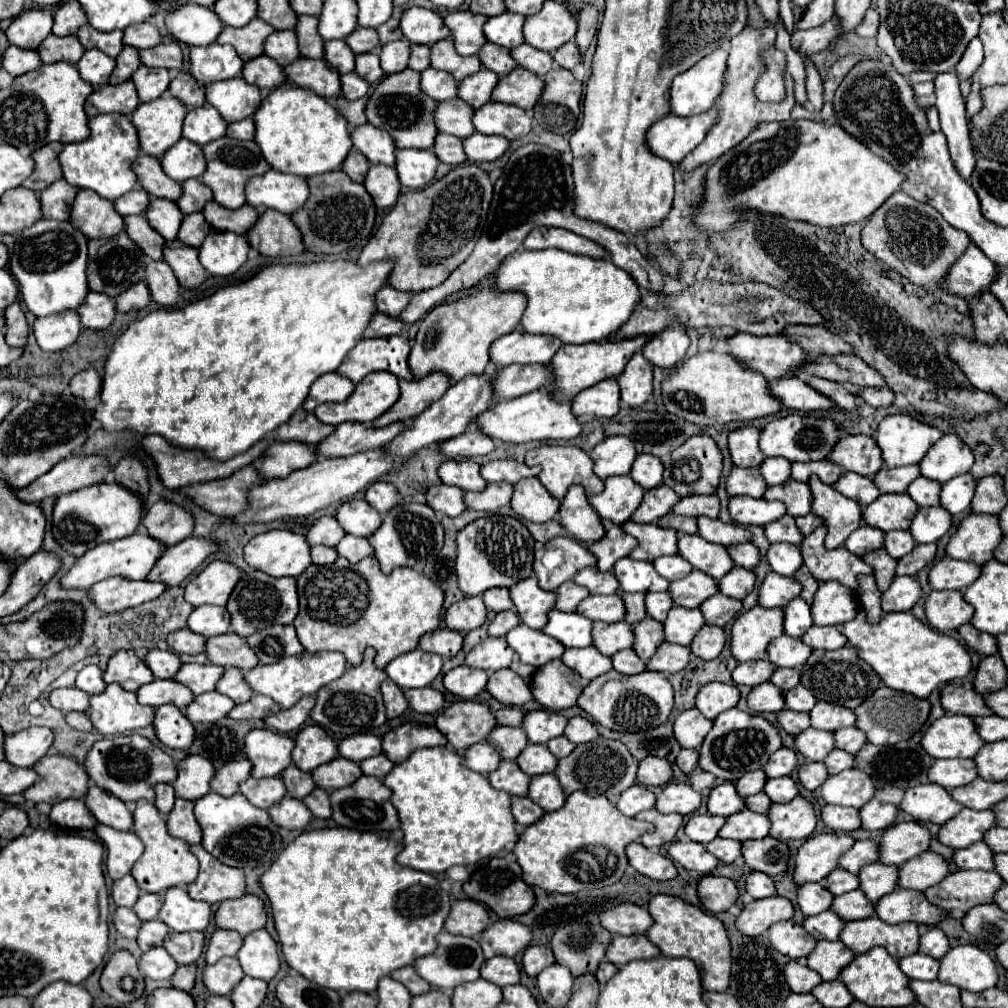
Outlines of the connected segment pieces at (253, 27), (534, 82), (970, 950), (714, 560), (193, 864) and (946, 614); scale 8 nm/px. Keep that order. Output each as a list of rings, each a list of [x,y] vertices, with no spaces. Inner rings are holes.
[[[252,19],[248,25],[238,27],[238,29],[236,27],[224,27],[216,41],[232,45],[244,61],[250,61],[250,59],[264,53],[262,43],[272,31],[274,29],[268,23],[264,23],[262,19]]]
[[[514,67],[514,71],[498,81],[500,83],[492,91],[492,99],[500,103],[512,103],[522,109],[532,109],[544,89],[544,79],[522,67]]]
[[[962,945],[950,949],[944,955],[944,959],[940,961],[938,981],[980,993],[996,985],[998,973],[988,953],[980,951],[974,945]]]
[[[700,535],[678,537],[678,555],[684,557],[694,569],[714,579],[724,577],[734,567],[730,555],[726,553],[726,547],[708,543]]]
[[[136,801],[134,809],[134,827],[132,831],[142,839],[144,843],[144,853],[142,857],[134,863],[130,875],[136,879],[138,887],[146,893],[160,893],[166,891],[168,887],[174,885],[188,885],[196,879],[198,875],[198,859],[188,851],[188,845],[182,839],[174,839],[166,831],[166,821],[160,817],[158,809],[148,803],[148,801]]]
[[[932,591],[924,603],[926,619],[936,631],[958,629],[970,623],[974,609],[966,605],[960,591]]]

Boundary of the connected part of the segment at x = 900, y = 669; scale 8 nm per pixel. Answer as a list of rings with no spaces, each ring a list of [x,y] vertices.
[[[858,611],[852,621],[838,629],[848,637],[848,645],[858,649],[858,657],[874,667],[886,687],[918,695],[918,699],[926,699],[940,683],[970,673],[972,661],[966,649],[956,639],[936,633],[912,613],[884,613],[878,625],[870,625],[864,611]]]

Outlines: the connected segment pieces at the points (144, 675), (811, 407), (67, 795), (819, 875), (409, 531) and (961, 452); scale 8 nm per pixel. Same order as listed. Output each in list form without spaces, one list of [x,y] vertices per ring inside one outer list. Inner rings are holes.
[[[118,651],[108,661],[104,681],[118,683],[126,691],[138,691],[138,687],[154,681],[154,675],[132,651]]]
[[[798,377],[778,379],[778,381],[770,383],[770,391],[772,391],[772,395],[780,397],[784,407],[788,407],[788,409],[796,409],[802,413],[840,411],[838,405],[830,397],[818,393],[816,389],[812,389],[808,383],[804,383]]]
[[[46,755],[38,763],[34,763],[32,769],[40,775],[40,781],[24,791],[24,797],[32,803],[44,801],[44,803],[54,805],[54,803],[60,803],[64,799],[82,799],[88,791],[88,775],[86,775],[84,767],[78,765],[72,757],[64,757],[64,755],[52,755],[50,757],[50,755]]]
[[[822,833],[806,839],[796,853],[796,867],[792,873],[794,883],[820,883],[838,867],[838,857],[852,845],[854,839],[846,833]]]
[[[402,503],[382,517],[382,527],[378,527],[378,531],[368,537],[368,541],[374,547],[374,559],[378,559],[382,573],[390,573],[394,567],[422,571],[422,567],[440,553],[444,543],[444,529],[428,505]]]
[[[944,435],[930,447],[926,459],[918,463],[920,475],[926,479],[934,479],[938,483],[946,483],[952,477],[968,473],[974,463],[974,455],[966,443],[960,441],[958,435]]]

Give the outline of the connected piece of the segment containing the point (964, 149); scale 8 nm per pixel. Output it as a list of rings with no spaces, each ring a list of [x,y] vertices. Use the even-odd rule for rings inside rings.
[[[942,73],[934,79],[934,105],[940,113],[942,133],[948,137],[948,147],[958,173],[968,179],[974,171],[976,157],[970,145],[970,129],[964,115],[966,101],[960,95],[956,73]]]

